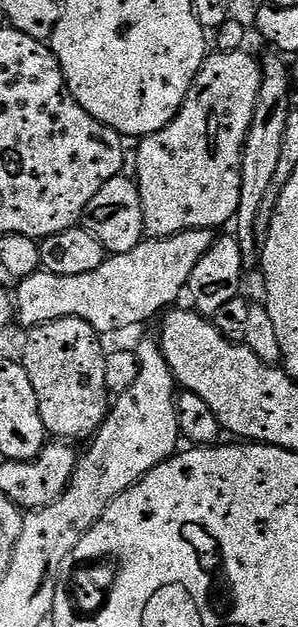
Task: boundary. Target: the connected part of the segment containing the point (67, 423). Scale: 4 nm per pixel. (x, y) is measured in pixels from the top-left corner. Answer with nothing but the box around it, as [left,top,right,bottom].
[23,319,111,441]

